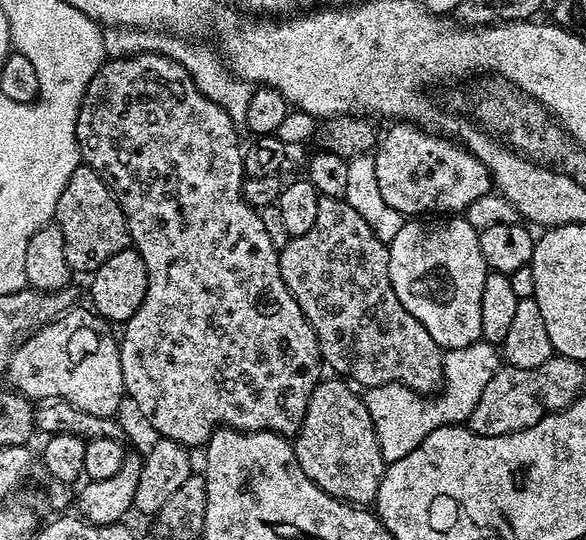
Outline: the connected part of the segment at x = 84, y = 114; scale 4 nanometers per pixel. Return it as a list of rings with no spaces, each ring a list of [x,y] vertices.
[[[143,52],[131,58],[108,58],[98,70],[98,74],[94,74],[94,78],[90,78],[90,86],[88,92],[84,95],[84,101],[80,104],[80,113],[78,114],[78,122],[76,123],[76,141],[80,147],[80,154],[83,163],[87,167],[92,168],[95,172],[99,172],[100,177],[106,181],[107,186],[113,194],[116,195],[118,206],[124,212],[124,216],[128,219],[128,234],[130,237],[131,247],[139,252],[142,262],[146,262],[148,267],[148,293],[146,298],[142,298],[142,306],[133,314],[132,317],[123,325],[124,340],[122,336],[122,359],[124,362],[124,390],[125,393],[133,400],[134,403],[140,404],[140,412],[148,419],[148,424],[152,428],[156,428],[156,436],[160,438],[171,438],[174,442],[185,446],[193,446],[192,444],[203,445],[207,437],[211,436],[214,429],[219,426],[221,428],[239,428],[241,430],[267,430],[276,432],[279,436],[285,438],[295,437],[300,431],[301,423],[306,418],[306,406],[308,405],[308,396],[314,394],[318,383],[318,375],[316,376],[316,364],[318,365],[318,345],[316,336],[309,329],[306,318],[300,315],[300,307],[298,302],[292,300],[292,295],[285,289],[282,278],[278,274],[278,250],[274,245],[268,243],[268,235],[266,230],[260,226],[260,213],[253,210],[249,204],[244,202],[241,195],[244,190],[244,148],[238,146],[236,148],[236,132],[237,125],[231,123],[228,119],[228,112],[219,104],[205,100],[201,92],[196,91],[195,84],[190,82],[188,71],[179,66],[174,66],[172,61],[159,56],[156,52]]]

